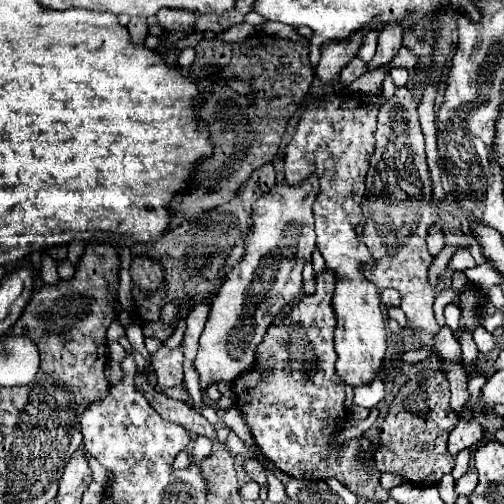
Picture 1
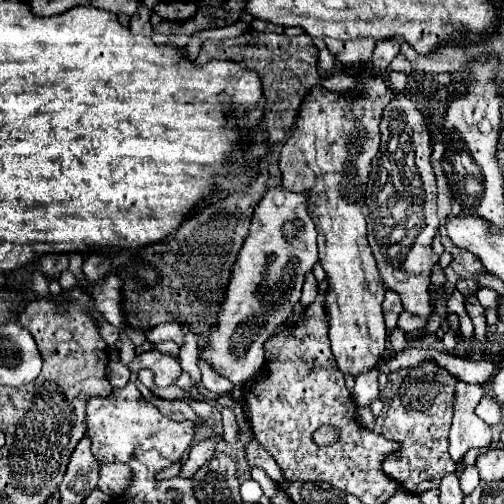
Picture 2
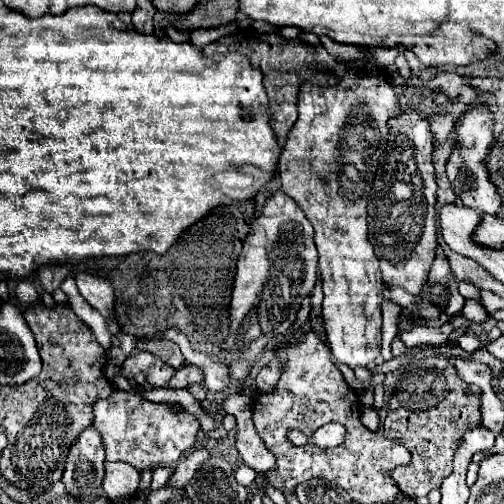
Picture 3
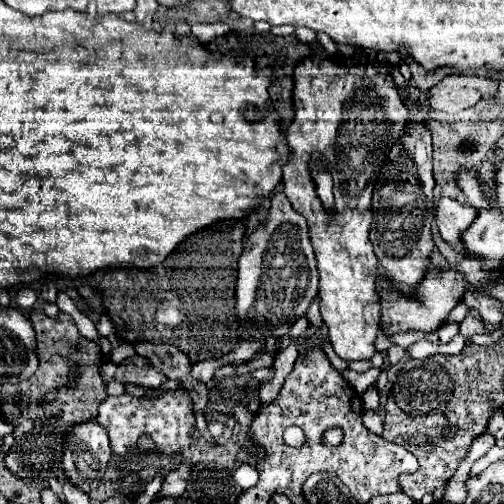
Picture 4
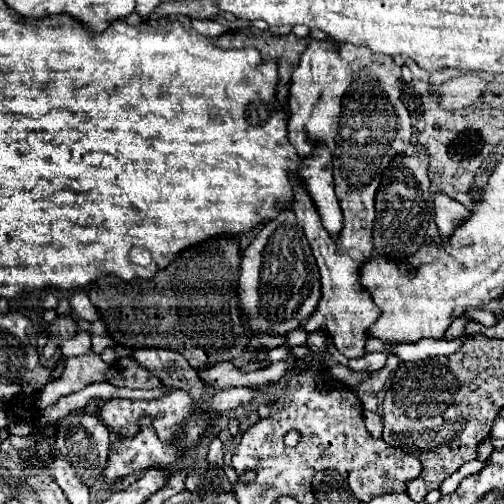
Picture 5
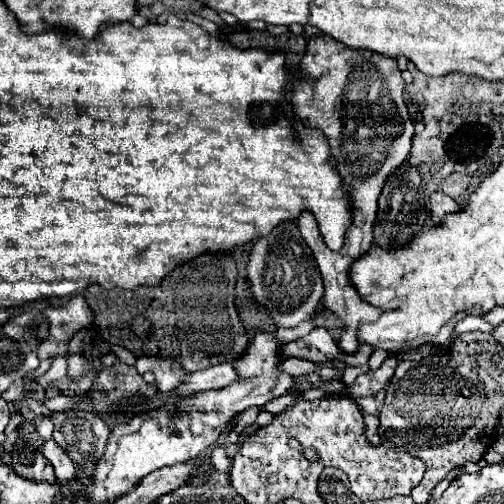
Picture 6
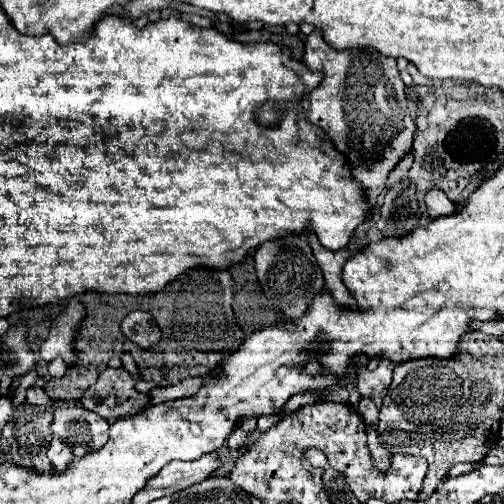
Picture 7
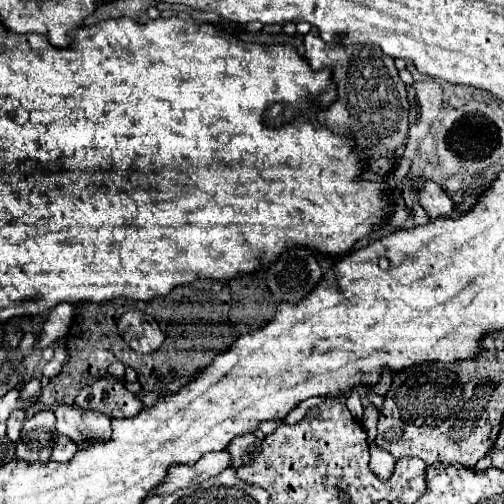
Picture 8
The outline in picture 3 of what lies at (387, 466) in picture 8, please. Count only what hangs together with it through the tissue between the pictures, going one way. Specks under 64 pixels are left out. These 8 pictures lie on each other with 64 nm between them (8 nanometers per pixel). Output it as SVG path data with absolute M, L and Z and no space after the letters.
M364 408L364 412L362 412L360 420L362 420L362 424L364 424L368 430L372 430L372 432L376 432L376 430L378 430L380 420L378 420L378 412L376 412L374 408Z

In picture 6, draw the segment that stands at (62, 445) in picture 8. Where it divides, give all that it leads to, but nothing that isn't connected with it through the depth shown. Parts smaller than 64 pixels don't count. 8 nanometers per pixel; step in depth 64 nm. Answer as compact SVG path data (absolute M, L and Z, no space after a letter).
M48 440L44 444L44 456L50 460L50 464L54 466L54 472L56 472L56 478L60 484L68 486L76 480L76 464L68 458L68 454L64 450L60 450L58 444L54 444L54 440Z

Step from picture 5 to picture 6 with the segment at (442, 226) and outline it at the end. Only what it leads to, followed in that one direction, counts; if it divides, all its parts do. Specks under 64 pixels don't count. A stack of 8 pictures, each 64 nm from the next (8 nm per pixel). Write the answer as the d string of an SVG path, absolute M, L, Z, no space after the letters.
M436 192L430 196L430 212L432 212L434 224L440 224L446 214L452 214L458 210L460 210L460 206L450 196L446 196L442 192Z

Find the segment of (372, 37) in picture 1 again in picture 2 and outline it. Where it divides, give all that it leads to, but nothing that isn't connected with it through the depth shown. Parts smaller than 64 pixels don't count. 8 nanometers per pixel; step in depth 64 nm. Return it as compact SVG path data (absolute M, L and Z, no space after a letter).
M358 38L358 40L350 40L350 42L342 42L342 40L324 40L328 50L338 58L338 62L342 64L350 64L350 62L366 62L368 60L368 48L372 48L376 44L374 38Z

